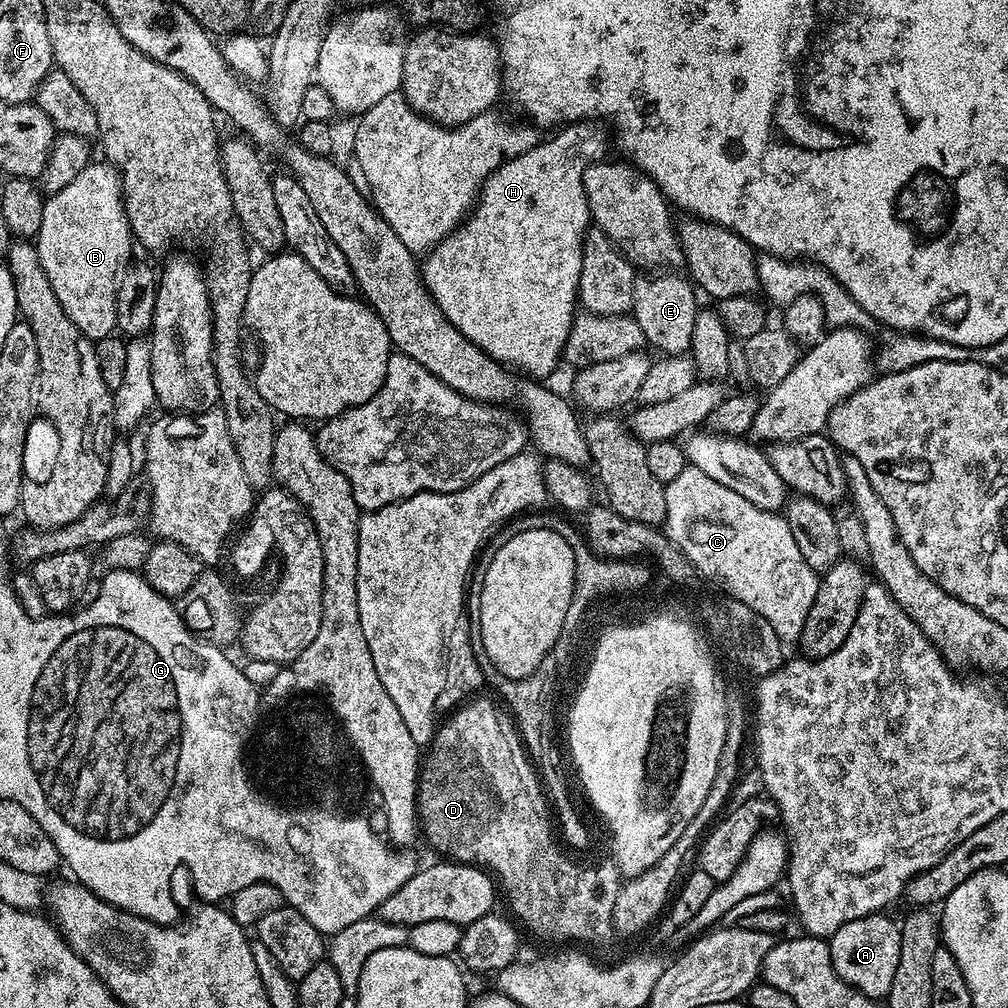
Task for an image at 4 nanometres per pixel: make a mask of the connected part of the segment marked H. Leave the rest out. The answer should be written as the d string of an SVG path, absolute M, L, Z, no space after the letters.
M573 122L563 125L549 138L541 139L540 143L522 154L508 160L495 172L486 183L480 187L480 195L476 197L476 203L468 213L463 224L455 228L441 244L437 244L431 252L422 260L422 273L425 286L429 290L438 309L445 315L454 327L462 332L476 347L480 347L486 355L490 355L504 366L513 369L521 368L532 376L548 376L559 365L562 353L566 346L566 338L570 334L572 321L578 315L578 297L580 295L580 275L582 274L582 250L584 249L584 235L590 231L592 215L588 209L588 199L584 189L584 175L590 164L603 161L604 156L604 132L603 127L592 122Z

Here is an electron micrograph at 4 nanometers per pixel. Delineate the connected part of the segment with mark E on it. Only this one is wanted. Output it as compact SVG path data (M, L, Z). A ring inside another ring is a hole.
M652 274L649 276L652 276L649 278L649 280L640 280L637 279L635 283L633 283L632 286L632 311L630 315L633 316L634 319L638 321L642 321L643 326L644 326L644 338L645 341L649 345L653 344L654 347L657 348L658 351L657 353L663 354L664 356L682 356L685 355L691 349L692 347L692 339L694 338L694 318L696 317L697 311L698 311L698 303L696 304L696 296L697 293L694 291L693 285L689 283L687 279L682 280L678 276L656 276L660 274ZM644 292L652 292L649 294L648 297L645 298L644 300Z

